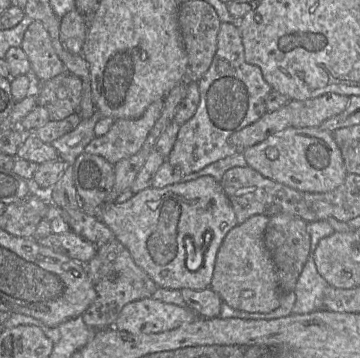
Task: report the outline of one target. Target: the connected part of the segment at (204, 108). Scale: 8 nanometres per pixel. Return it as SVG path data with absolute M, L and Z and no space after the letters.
M221 22L217 50L212 63L198 80L200 101L194 115L180 125L173 148L166 158L186 175L211 163L243 152L230 144L230 136L257 121L266 113L265 98L272 91L261 69L245 61L238 25Z

